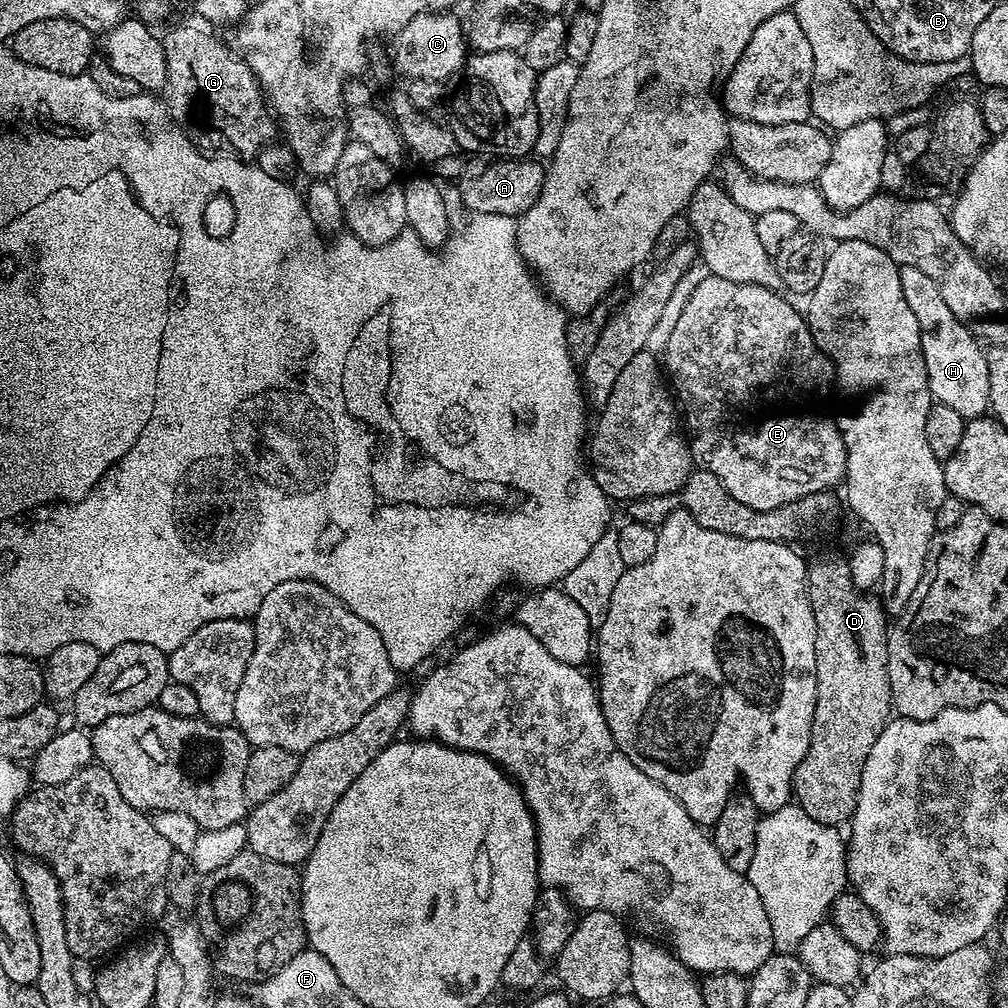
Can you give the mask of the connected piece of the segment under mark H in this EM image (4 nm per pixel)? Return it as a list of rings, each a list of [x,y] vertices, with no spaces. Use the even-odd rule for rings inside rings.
[[[903,266],[900,268],[900,290],[902,298],[906,300],[906,306],[910,308],[914,318],[917,319],[920,331],[920,354],[924,363],[924,376],[928,380],[928,392],[935,403],[942,406],[950,406],[967,422],[978,416],[983,416],[989,411],[988,399],[990,398],[990,378],[986,370],[984,352],[976,345],[974,337],[968,333],[969,325],[963,320],[954,318],[950,306],[946,306],[942,296],[938,294],[938,288],[922,270],[914,270],[914,266]]]

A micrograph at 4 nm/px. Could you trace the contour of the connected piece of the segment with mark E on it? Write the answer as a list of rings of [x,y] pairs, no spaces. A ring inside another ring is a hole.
[[[710,274],[702,278],[698,286],[694,286],[694,294],[690,294],[678,322],[674,322],[670,338],[662,344],[662,364],[674,393],[675,403],[682,413],[682,424],[690,441],[693,465],[701,472],[714,474],[714,478],[718,478],[718,482],[726,486],[726,490],[734,499],[742,502],[742,506],[750,506],[752,510],[774,510],[815,492],[835,489],[835,484],[839,485],[843,481],[846,470],[846,446],[842,442],[840,425],[835,419],[828,420],[827,414],[824,413],[824,379],[830,376],[829,365],[824,353],[817,346],[816,339],[812,337],[808,321],[802,315],[801,309],[799,312],[787,295],[784,297],[779,296],[780,294],[774,288],[732,282],[730,278],[718,278]]]

